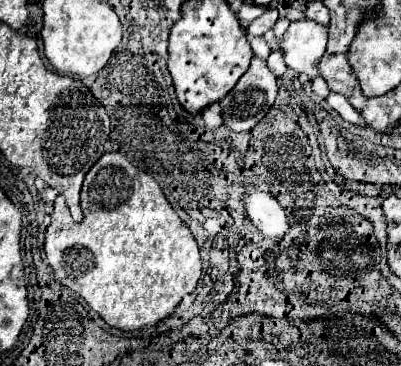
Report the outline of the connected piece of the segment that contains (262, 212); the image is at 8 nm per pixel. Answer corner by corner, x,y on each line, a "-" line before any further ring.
251,191
249,195
243,197
243,203
249,213
249,219
265,237
275,239
283,237
289,231
289,217
285,209
269,193

